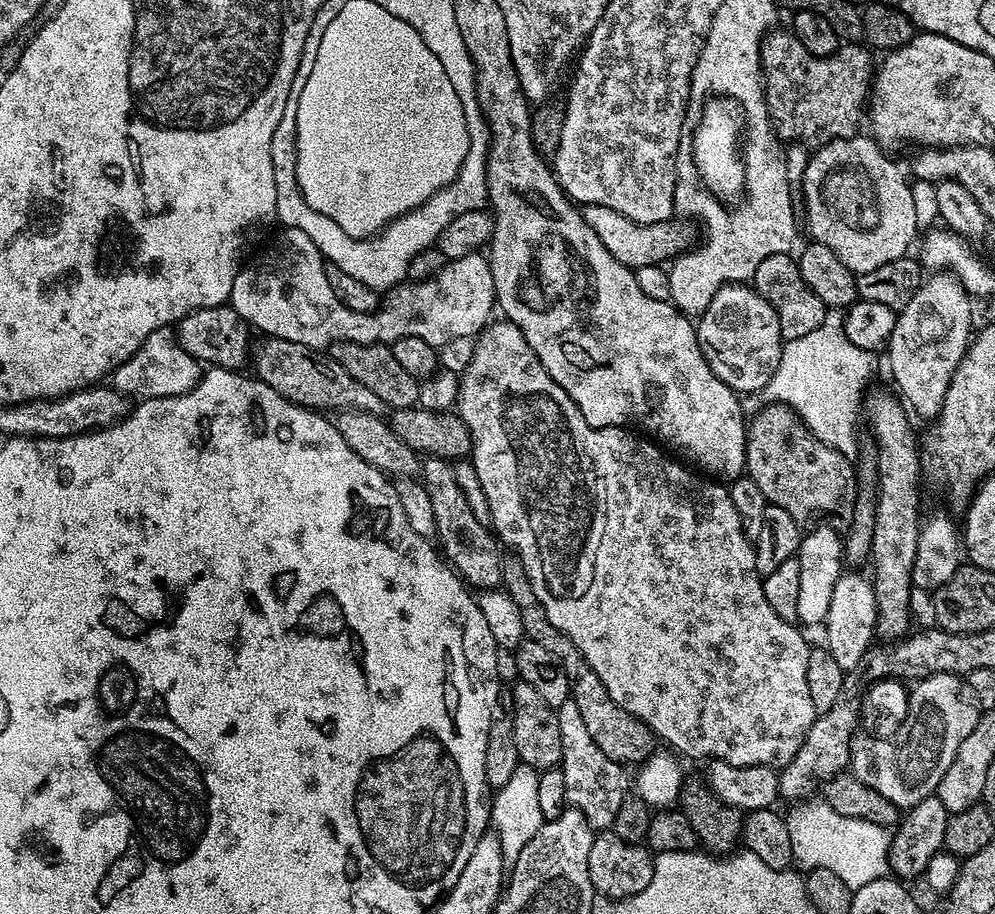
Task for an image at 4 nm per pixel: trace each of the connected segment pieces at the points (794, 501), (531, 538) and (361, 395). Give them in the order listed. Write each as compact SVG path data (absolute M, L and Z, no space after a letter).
M775 402L763 406L765 408L746 424L746 475L762 490L767 503L782 506L790 518L820 522L823 516L836 516L835 527L847 530L854 518L858 487L853 461L823 444L792 408Z
M506 318L498 320L489 323L488 327L481 330L475 337L474 343L476 345L472 348L472 357L469 358L464 372L459 373L459 392L456 396L454 408L458 415L464 419L464 424L468 427L470 435L472 435L470 463L472 463L474 470L478 474L478 482L482 482L482 490L486 490L486 502L490 502L491 527L494 529L499 543L504 546L509 544L512 547L509 549L514 550L515 555L519 556L522 566L526 566L526 570L530 574L530 586L534 586L534 594L538 598L540 605L546 610L546 618L550 618L550 622L554 626L558 626L558 630L562 630L562 634L566 634L566 638L570 638L570 642L574 642L574 646L578 646L578 650L584 656L585 665L592 668L594 674L598 674L598 678L602 678L602 686L606 686L610 698L614 698L614 702L618 702L618 706L622 706L622 710L634 714L634 718L641 720L661 741L668 740L669 745L667 744L667 747L675 750L681 757L693 756L696 760L705 759L704 761L709 760L712 762L721 760L730 766L766 766L777 770L783 768L785 764L791 762L794 754L798 754L798 750L804 744L804 739L810 730L810 726L817 718L817 712L813 705L813 699L810 698L809 687L806 682L807 656L810 644L804 641L803 634L799 632L801 629L793 621L778 618L778 614L774 614L774 610L770 607L770 602L766 602L764 581L758 569L756 569L756 549L753 541L749 540L746 533L744 533L743 522L739 518L738 510L734 508L734 502L731 501L729 489L723 483L713 482L711 479L708 479L709 481L699 480L694 473L687 472L682 465L675 464L670 457L664 456L665 449L663 447L657 446L647 439L644 439L645 441L636 441L632 437L635 435L631 431L622 428L595 428L590 426L590 422L586 422L582 410L578 410L578 406L572 401L570 394L566 394L566 390L562 386L558 386L558 382L554 382L554 378L550 378L550 374L542 366L542 362L536 357L534 350L530 350L530 342L526 342L522 330L518 326L514 326Z
M269 336L261 341L257 348L255 345L250 356L251 367L256 367L254 375L256 379L266 382L266 386L278 390L278 394L282 394L282 398L291 404L300 404L313 410L336 408L373 414L385 411L386 405L380 401L378 394L362 386L362 382L352 377L331 355L277 336Z

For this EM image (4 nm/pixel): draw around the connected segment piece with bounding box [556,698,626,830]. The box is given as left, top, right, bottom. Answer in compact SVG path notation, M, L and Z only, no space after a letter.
M569 698L562 707L556 709L556 717L558 730L562 730L562 758L558 767L566 778L568 804L584 815L592 829L611 829L615 815L626 799L625 769L618 761L606 758L606 754L598 750L598 745L594 743L594 738L590 738L585 724L582 723L582 714L578 706L574 706L572 699Z

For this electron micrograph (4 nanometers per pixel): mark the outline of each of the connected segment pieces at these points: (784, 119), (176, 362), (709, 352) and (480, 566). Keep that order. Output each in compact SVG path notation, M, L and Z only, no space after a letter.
M772 30L768 32L764 41L760 43L760 67L763 71L764 94L765 101L768 103L769 118L772 120L772 127L775 128L775 133L779 136L780 140L784 142L798 142L807 146L823 146L830 143L831 140L849 140L850 137L857 135L858 128L855 128L855 124L859 122L860 115L863 112L865 115L866 105L870 100L870 89L874 83L873 53L863 43L850 44L844 42L841 43L840 49L834 54L830 54L829 56L815 56L814 54L810 54L810 50L806 50L806 46L802 46L802 42L798 42L798 38L792 35L791 31L778 31Z
M171 327L159 328L142 342L142 346L126 362L122 362L113 371L110 377L111 387L127 398L153 400L163 396L177 396L186 394L202 375L201 361L196 360L176 341L176 333Z
M726 282L722 286L722 290L718 290L718 294L714 294L714 298L710 298L710 306L706 306L706 310L695 321L695 325L698 346L710 366L710 370L714 370L714 374L718 374L718 378L722 378L722 382L726 382L726 386L730 386L737 394L763 393L774 370L778 370L778 362L784 349L784 344L780 339L778 314L774 310L774 306L770 306L770 302L766 302L766 298L759 296L756 289L747 283L730 284Z
M429 456L422 464L422 483L434 510L435 539L447 563L473 589L495 589L500 584L502 548L493 529L474 518L474 510L470 510L470 502L456 481L455 467L439 456Z

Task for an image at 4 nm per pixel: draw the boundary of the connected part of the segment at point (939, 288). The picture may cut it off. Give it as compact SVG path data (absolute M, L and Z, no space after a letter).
M942 271L929 277L897 315L886 357L903 403L915 415L917 412L920 416L935 418L942 410L950 378L954 378L954 370L958 370L958 362L962 362L970 343L973 301L955 276Z

